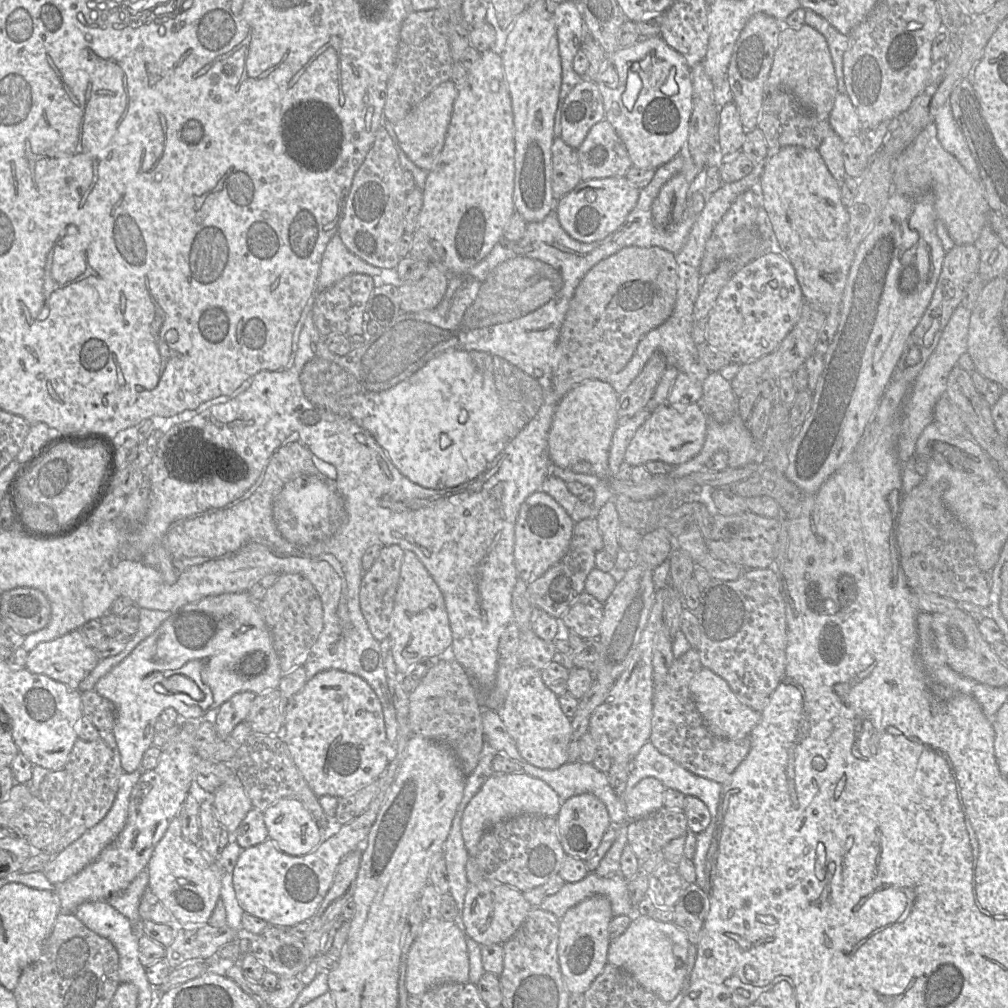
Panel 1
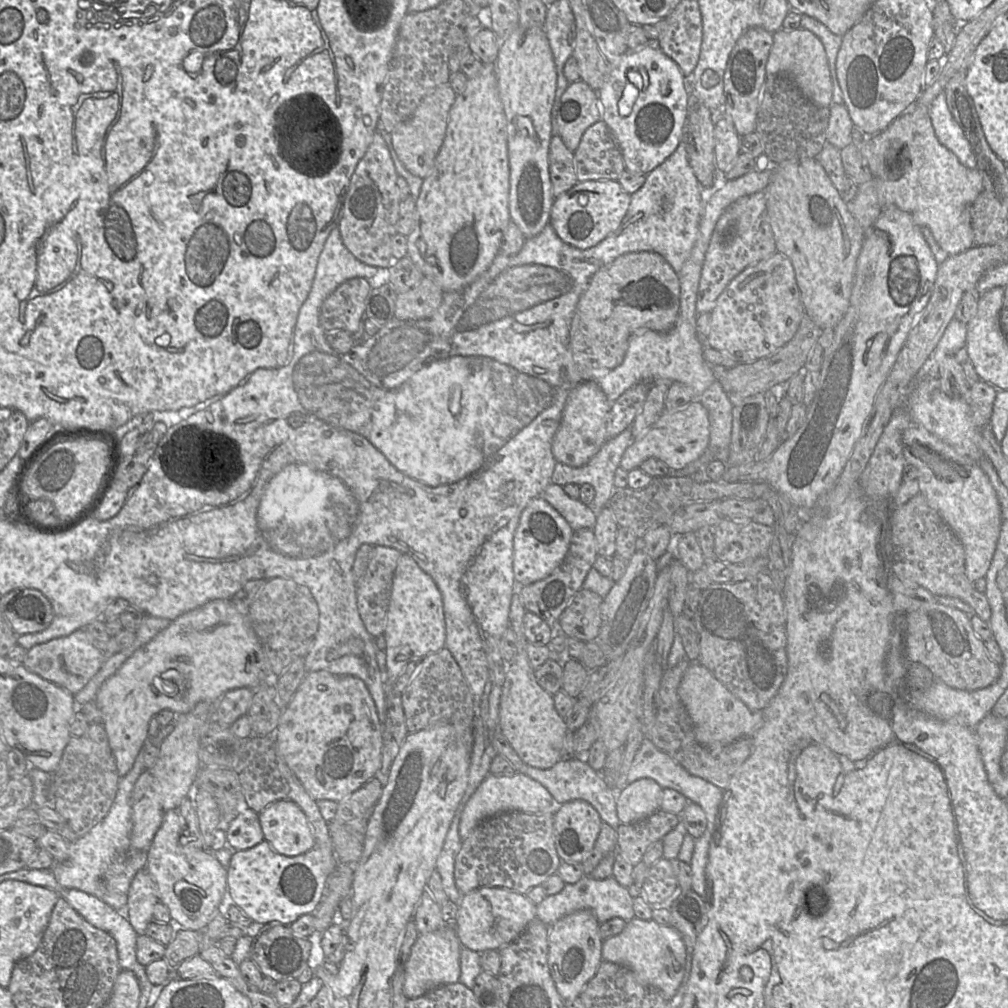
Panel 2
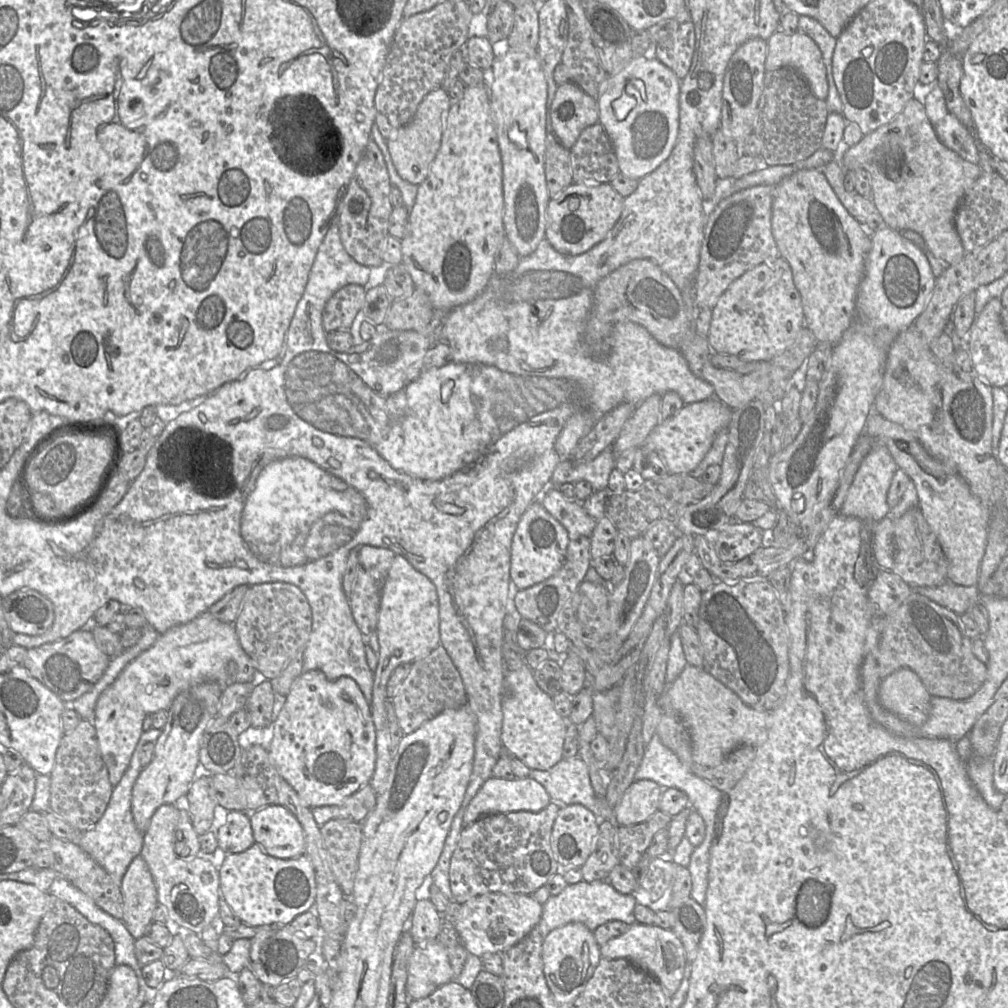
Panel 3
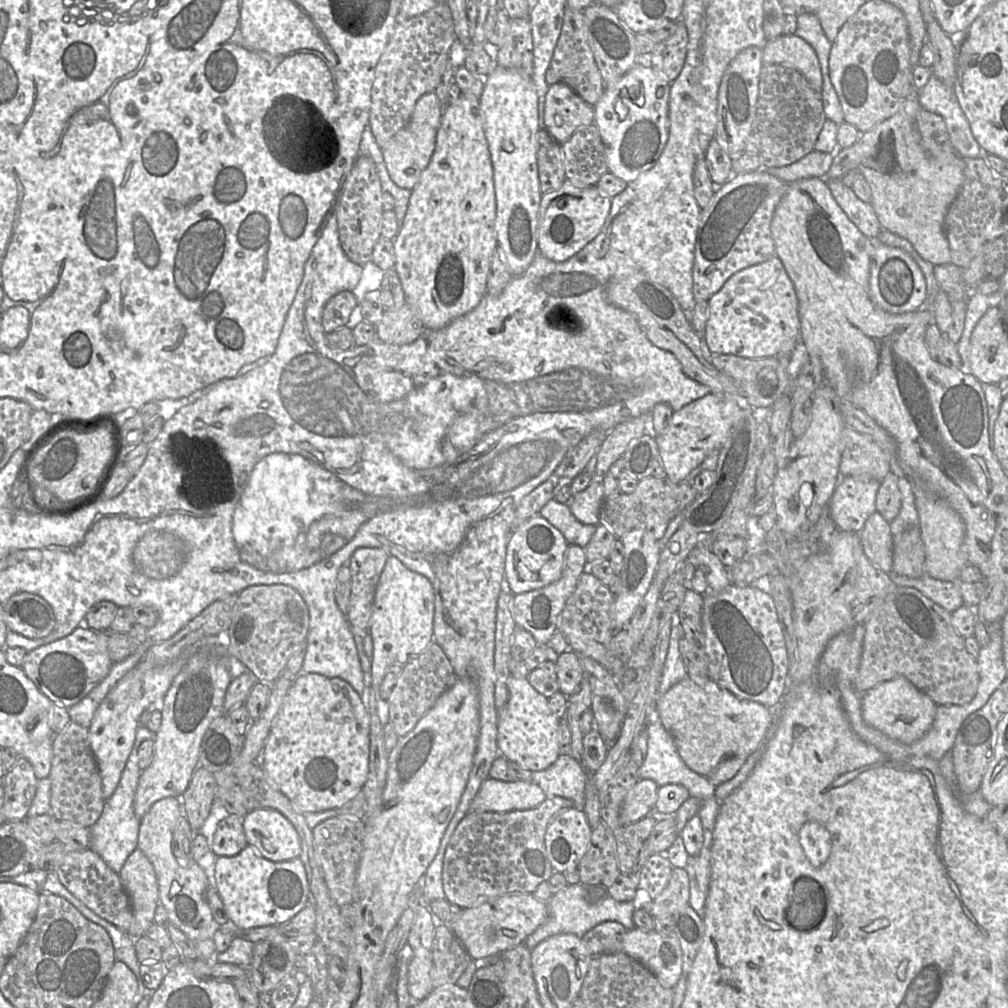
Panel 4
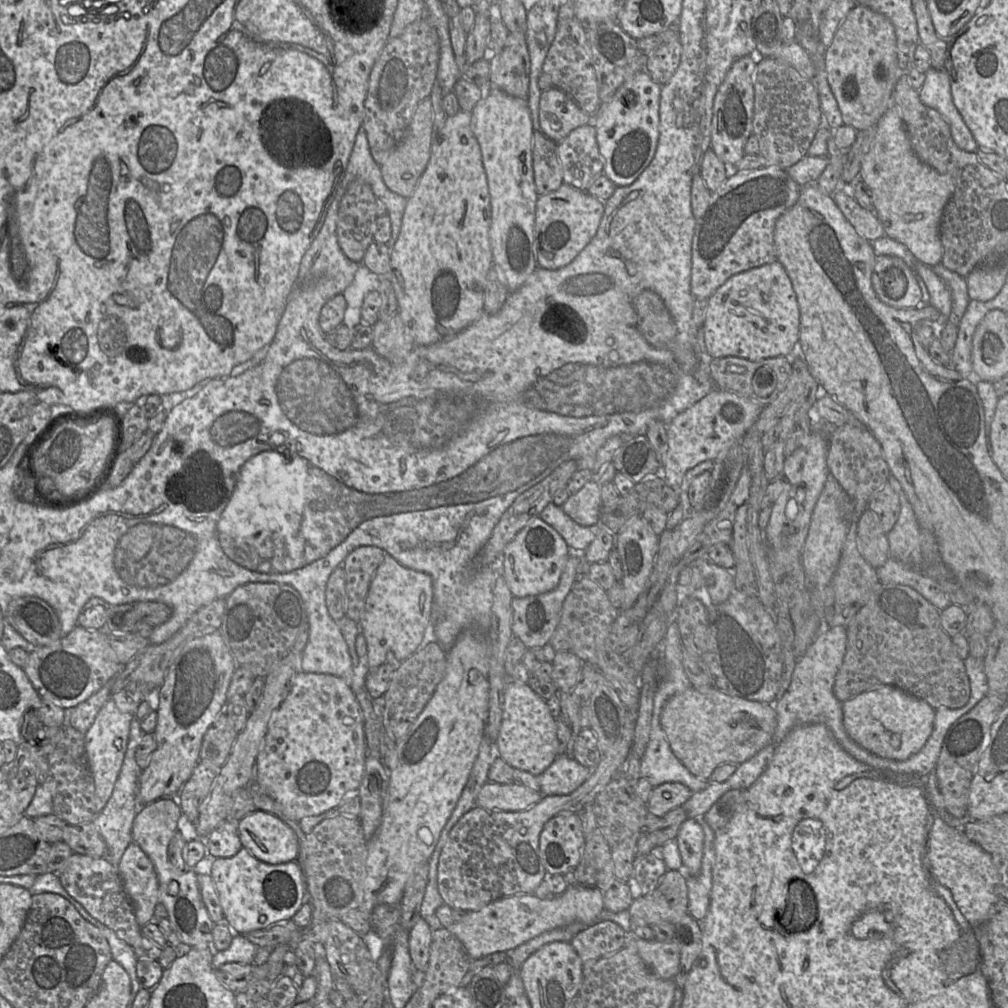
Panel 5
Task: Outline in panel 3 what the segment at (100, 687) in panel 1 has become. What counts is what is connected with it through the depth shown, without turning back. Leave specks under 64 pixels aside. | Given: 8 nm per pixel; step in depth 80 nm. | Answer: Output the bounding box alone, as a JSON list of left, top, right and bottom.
[92,611,261,787]

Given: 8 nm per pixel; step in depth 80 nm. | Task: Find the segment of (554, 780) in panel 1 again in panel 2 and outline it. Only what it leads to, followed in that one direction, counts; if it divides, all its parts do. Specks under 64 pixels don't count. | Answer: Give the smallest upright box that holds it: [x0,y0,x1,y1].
[519,758,620,829]

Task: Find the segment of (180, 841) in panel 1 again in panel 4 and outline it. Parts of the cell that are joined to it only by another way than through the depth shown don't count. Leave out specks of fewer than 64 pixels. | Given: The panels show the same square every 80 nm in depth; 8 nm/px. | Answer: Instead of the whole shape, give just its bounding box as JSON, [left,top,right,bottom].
[138,797,217,941]

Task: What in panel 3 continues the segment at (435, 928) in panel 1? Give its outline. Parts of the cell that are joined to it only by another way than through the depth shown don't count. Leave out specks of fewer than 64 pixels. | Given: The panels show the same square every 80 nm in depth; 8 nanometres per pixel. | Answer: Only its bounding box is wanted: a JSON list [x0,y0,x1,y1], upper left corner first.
[406,940,453,1000]

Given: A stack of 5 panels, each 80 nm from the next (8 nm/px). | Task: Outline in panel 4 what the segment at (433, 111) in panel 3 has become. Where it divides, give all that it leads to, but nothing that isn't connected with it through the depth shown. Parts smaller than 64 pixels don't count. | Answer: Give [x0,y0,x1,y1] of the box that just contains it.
[382,92,443,190]

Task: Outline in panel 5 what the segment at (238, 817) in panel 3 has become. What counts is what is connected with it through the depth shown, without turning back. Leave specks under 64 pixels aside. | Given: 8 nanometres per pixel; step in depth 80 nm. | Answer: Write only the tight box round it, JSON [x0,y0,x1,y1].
[204,821,242,858]

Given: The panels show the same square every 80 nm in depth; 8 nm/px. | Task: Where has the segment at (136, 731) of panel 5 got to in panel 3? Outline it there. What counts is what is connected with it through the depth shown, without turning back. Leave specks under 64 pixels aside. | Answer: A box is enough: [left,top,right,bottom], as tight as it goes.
[78,729,161,886]

